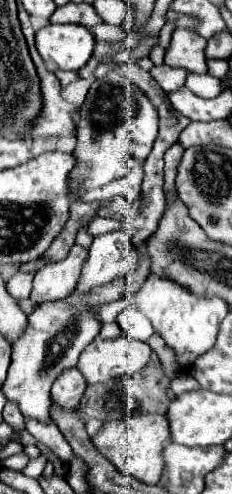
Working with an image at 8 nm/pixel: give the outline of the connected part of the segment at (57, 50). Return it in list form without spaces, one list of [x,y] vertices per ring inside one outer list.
[[[45,25],[35,33],[37,51],[43,61],[63,71],[79,71],[93,55],[95,37],[83,25]]]

